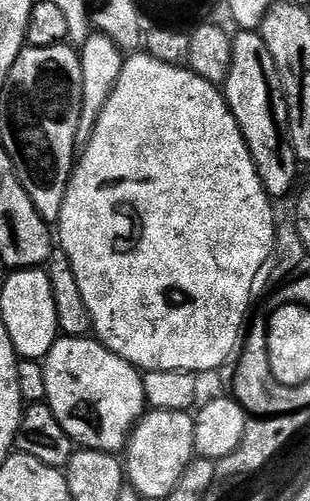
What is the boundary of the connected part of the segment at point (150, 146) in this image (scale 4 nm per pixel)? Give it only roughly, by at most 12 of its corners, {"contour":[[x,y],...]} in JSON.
{"contour":[[135,51],[56,244],[93,335],[219,369],[273,253],[223,89]]}

